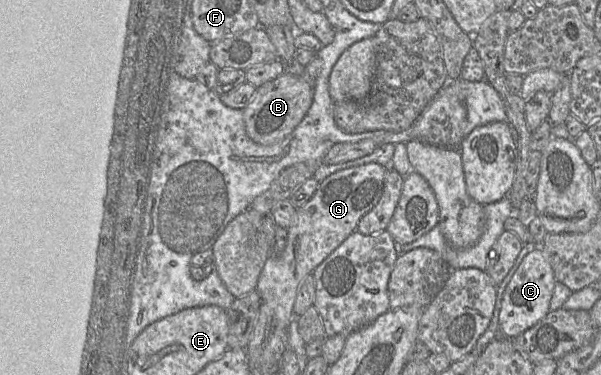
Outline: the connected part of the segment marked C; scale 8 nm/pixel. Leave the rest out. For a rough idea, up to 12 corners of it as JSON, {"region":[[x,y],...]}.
{"region":[[542,247],[507,285],[502,336],[514,338],[550,311],[556,284]]}

